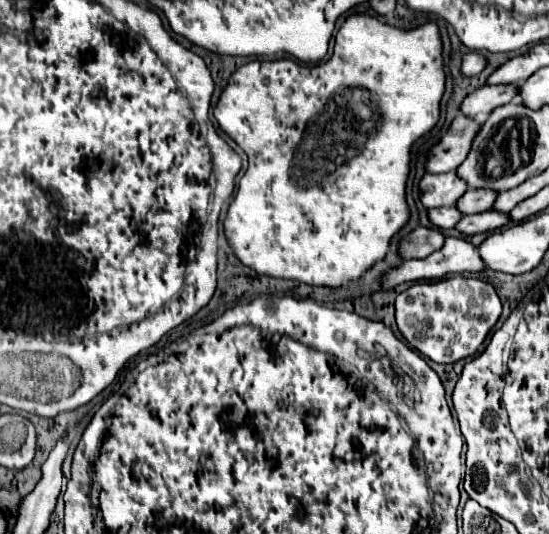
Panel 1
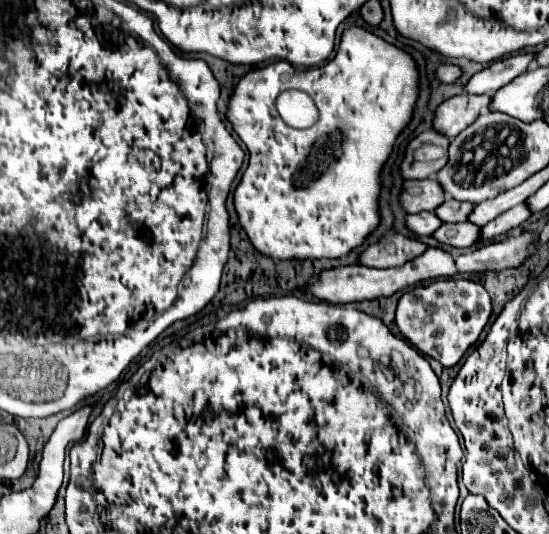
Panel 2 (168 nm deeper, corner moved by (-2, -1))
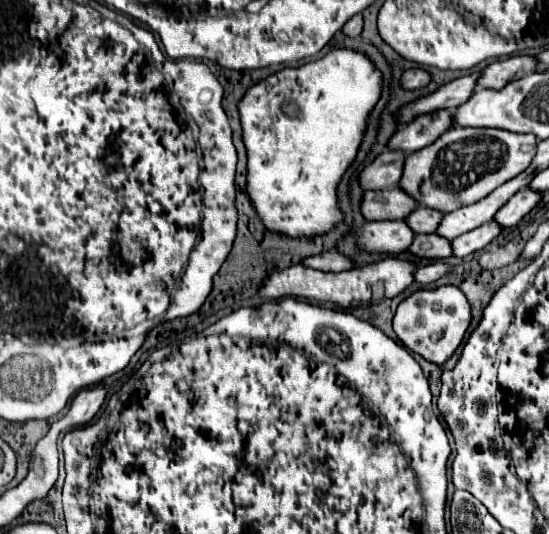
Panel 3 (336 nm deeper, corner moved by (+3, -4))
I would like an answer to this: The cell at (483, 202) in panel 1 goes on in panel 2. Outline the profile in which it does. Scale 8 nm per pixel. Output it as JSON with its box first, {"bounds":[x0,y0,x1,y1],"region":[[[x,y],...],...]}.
{"bounds":[435,198,473,222],"region":[[[445,198],[441,208],[435,210],[435,214],[441,222],[465,222],[471,210],[473,210],[473,204],[465,204],[465,202],[453,200],[453,198]]]}

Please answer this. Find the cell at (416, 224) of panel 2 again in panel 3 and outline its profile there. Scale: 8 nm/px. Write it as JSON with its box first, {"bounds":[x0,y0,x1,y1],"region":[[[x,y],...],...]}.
{"bounds":[360,221,414,253],"region":[[[370,221],[360,235],[360,247],[376,253],[400,253],[412,245],[414,231],[404,221]]]}

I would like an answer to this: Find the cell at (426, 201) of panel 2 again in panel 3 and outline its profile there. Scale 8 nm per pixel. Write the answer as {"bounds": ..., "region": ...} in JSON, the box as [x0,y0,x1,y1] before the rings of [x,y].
{"bounds":[362,189,416,221],"region":[[[382,189],[382,191],[366,191],[362,201],[362,215],[368,221],[380,219],[404,219],[408,217],[414,207],[416,199],[412,199],[404,189]]]}

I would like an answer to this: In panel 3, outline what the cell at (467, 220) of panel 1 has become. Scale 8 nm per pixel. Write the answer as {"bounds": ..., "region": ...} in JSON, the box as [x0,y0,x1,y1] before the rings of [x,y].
{"bounds":[410,233,452,259],"region":[[[428,233],[428,235],[416,235],[414,243],[410,245],[410,251],[416,257],[428,257],[428,259],[448,259],[452,257],[452,241],[442,239],[442,235]]]}

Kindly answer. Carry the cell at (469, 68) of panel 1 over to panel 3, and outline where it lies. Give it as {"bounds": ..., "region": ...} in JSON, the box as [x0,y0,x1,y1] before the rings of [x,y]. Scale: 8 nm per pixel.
{"bounds":[402,69,432,89],"region":[[[408,69],[408,71],[404,71],[404,75],[402,75],[402,85],[404,85],[406,89],[422,89],[422,87],[426,87],[430,81],[432,81],[432,77],[430,77],[430,73],[424,71],[424,69]]]}

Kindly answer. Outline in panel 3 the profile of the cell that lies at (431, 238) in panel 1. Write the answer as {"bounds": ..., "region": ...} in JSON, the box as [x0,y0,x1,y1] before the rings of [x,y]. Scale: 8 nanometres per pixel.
{"bounds":[302,251,354,271],"region":[[[330,251],[330,253],[308,257],[302,263],[310,265],[314,269],[320,269],[320,271],[346,271],[346,269],[354,267],[354,261],[348,255],[338,253],[338,251]]]}

